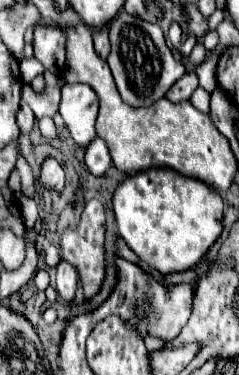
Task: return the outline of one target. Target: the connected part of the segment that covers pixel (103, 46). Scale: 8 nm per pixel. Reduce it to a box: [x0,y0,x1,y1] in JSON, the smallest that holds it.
[93,26,111,60]

